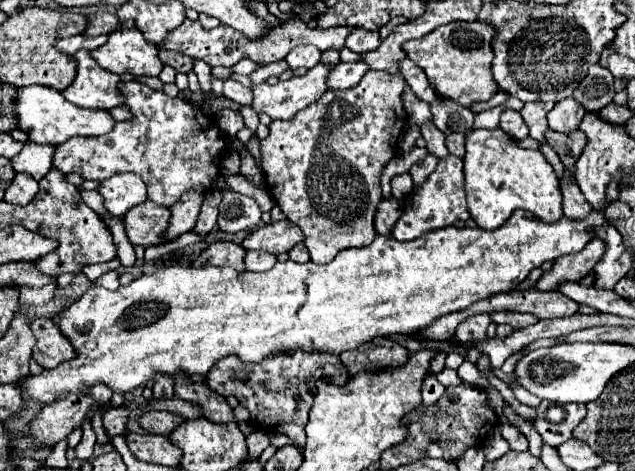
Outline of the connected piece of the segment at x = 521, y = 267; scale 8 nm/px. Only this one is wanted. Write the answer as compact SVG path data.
M516 210L504 226L492 232L448 226L408 242L396 242L392 236L376 236L372 244L342 250L324 266L314 262L296 264L292 260L276 262L276 266L268 272L170 266L154 274L140 276L132 284L120 286L114 292L92 286L58 314L58 328L72 342L76 358L62 362L52 370L30 374L16 382L16 386L32 400L46 406L66 398L68 394L82 394L94 384L106 384L112 392L126 394L148 384L156 374L174 376L182 372L186 376L206 376L208 370L226 356L236 356L242 362L256 364L294 350L342 354L370 342L376 336L418 334L444 314L464 310L492 294L514 290L530 274L530 270L538 268L542 262L580 252L594 236L592 228L604 224L604 214L596 210L584 220L562 218L556 224L546 224L528 214L528 210Z

